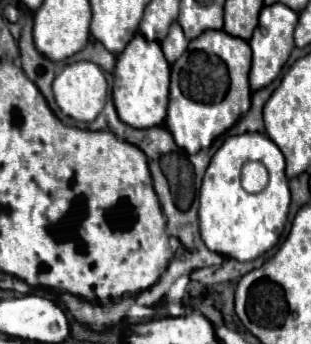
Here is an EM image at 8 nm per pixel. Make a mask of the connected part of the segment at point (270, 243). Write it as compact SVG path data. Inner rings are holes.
M261 132L229 136L211 158L199 190L199 228L205 246L239 262L255 260L271 250L285 228L289 212L289 180L285 176L285 158L277 144ZM249 160L263 162L269 172L269 184L259 194L249 194L241 186L241 166Z

